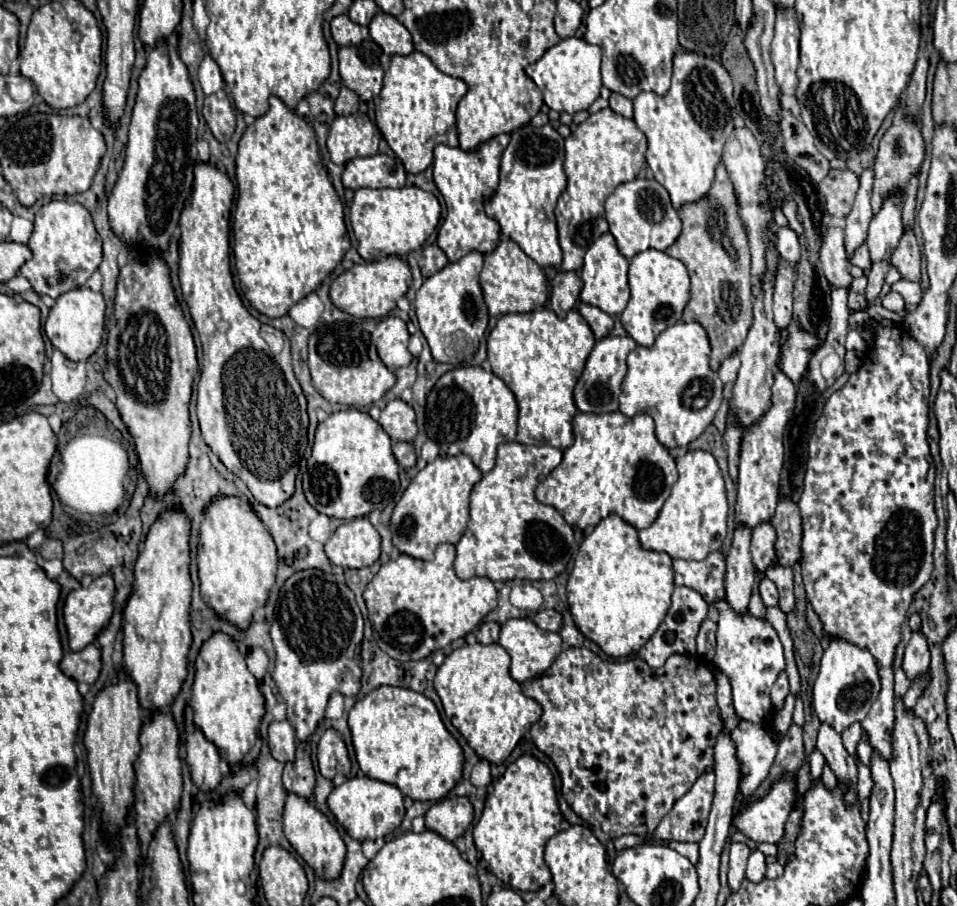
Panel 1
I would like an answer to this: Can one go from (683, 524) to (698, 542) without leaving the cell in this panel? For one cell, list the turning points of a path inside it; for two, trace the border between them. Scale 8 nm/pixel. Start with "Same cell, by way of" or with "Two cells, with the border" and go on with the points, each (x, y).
Same cell, by way of (693, 529)

